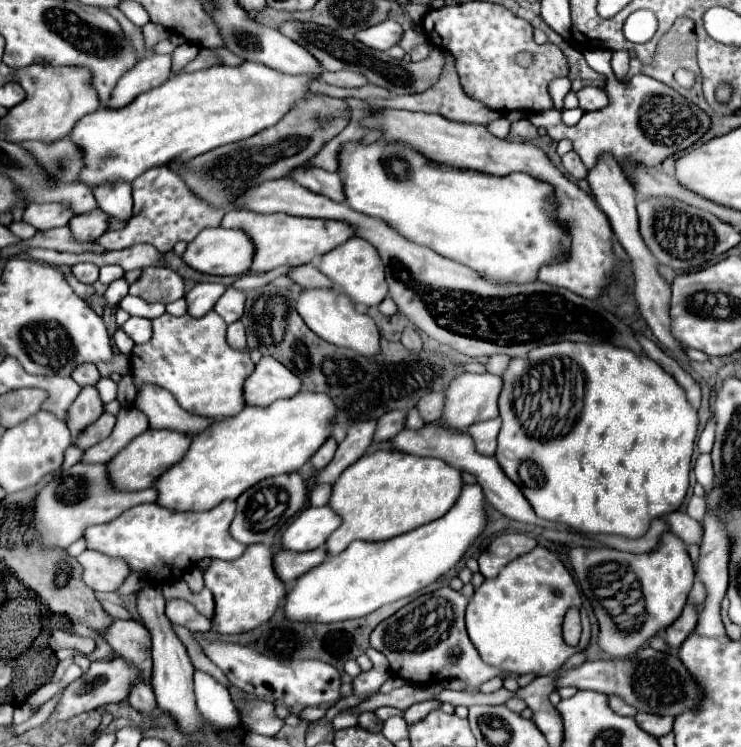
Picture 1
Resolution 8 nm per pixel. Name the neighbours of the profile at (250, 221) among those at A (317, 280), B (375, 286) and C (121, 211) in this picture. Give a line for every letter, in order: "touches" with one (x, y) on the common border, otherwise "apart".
A: touches (301, 264)
B: touches (336, 246)
C: apart

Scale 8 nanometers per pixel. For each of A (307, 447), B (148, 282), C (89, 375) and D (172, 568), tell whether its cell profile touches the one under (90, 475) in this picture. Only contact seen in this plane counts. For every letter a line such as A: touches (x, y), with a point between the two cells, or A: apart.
A: touches (157, 493)
B: apart
C: apart
D: touches (118, 516)

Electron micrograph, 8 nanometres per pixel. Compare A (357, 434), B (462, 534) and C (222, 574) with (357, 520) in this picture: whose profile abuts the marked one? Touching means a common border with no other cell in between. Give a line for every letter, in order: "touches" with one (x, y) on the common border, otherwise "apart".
A: touches (348, 466)
B: touches (405, 532)
C: apart

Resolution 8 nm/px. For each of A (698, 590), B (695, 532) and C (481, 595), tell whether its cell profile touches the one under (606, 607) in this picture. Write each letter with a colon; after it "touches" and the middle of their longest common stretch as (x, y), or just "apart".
A: touches (690, 589)
B: touches (678, 537)
C: touches (575, 580)

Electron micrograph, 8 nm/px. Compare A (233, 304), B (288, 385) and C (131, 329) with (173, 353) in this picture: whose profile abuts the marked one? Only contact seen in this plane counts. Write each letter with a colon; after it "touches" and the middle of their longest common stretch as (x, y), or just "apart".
A: touches (221, 317)
B: touches (244, 383)
C: touches (151, 334)

